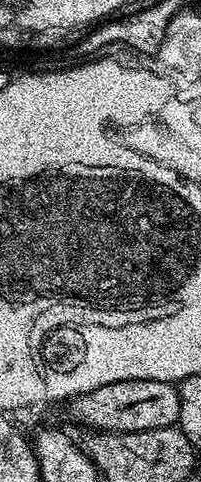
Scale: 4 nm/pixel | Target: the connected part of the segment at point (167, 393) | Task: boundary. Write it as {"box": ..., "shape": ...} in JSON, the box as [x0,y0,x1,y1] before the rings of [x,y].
{"box":[68,379,181,433],"shape":[[[131,379],[119,383],[107,383],[103,387],[95,387],[95,391],[83,393],[80,397],[68,402],[69,413],[81,425],[103,433],[138,433],[148,429],[168,429],[179,422],[179,403],[181,397],[176,384],[167,381],[152,381],[151,379]]]}

